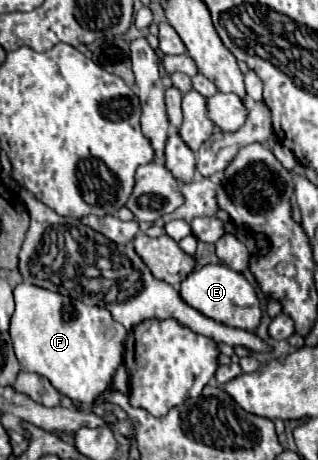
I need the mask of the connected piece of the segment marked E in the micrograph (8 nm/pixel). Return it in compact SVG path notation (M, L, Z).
M210 264L200 270L194 270L188 280L180 284L180 296L204 316L212 316L212 320L220 320L222 324L242 328L242 330L256 330L262 318L260 300L256 296L256 288L236 270L226 264Z

